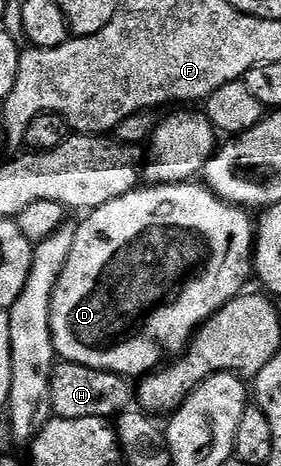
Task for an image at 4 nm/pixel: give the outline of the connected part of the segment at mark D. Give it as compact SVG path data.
M185 182L183 184L158 184L155 186L140 186L131 192L122 194L122 198L114 198L114 202L106 202L106 206L91 209L84 221L76 224L74 247L70 250L70 258L66 258L66 266L58 278L58 286L52 299L52 337L56 347L56 355L61 361L70 364L81 364L107 372L117 372L120 376L140 378L149 372L155 372L161 367L165 358L176 358L192 343L198 329L226 302L245 291L244 283L254 276L254 220L247 211L228 204L214 195L209 188L200 182Z

